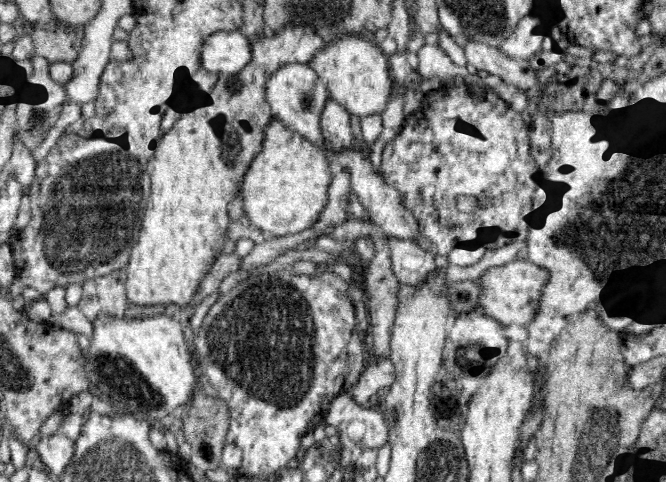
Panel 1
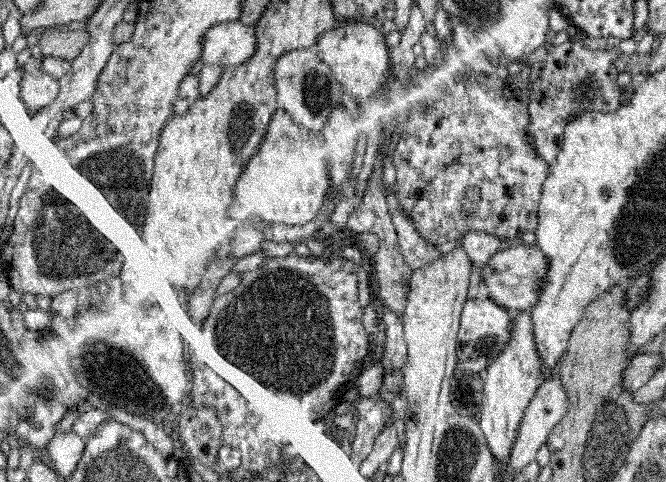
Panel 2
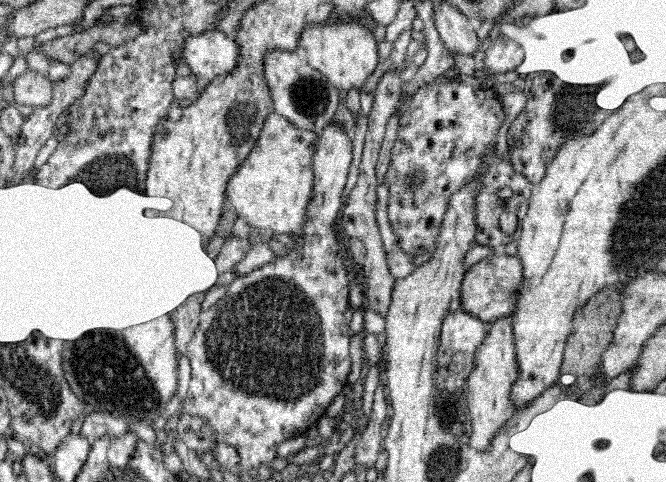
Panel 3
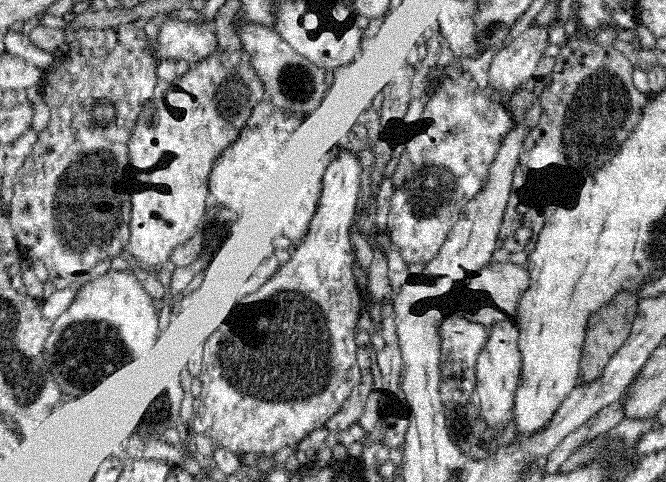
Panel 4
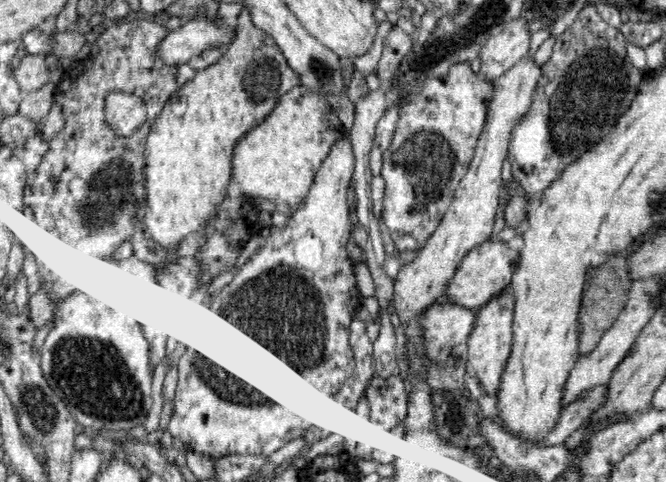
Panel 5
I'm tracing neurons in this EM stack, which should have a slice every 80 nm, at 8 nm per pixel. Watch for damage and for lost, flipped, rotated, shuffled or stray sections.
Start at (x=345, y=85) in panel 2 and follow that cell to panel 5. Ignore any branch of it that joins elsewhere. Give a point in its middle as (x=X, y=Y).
(x=341, y=18)

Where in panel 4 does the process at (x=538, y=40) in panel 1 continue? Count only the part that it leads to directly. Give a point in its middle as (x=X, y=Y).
(x=516, y=64)

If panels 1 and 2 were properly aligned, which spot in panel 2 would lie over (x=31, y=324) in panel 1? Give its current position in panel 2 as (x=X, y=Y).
(x=22, y=332)

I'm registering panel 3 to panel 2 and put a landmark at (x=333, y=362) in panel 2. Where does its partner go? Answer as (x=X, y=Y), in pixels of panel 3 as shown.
(x=319, y=374)

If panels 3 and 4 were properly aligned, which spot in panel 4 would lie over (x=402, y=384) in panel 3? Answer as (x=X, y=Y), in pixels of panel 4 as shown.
(x=412, y=392)

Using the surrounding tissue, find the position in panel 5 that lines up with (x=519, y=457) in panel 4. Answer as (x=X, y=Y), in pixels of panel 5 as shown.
(x=513, y=440)

